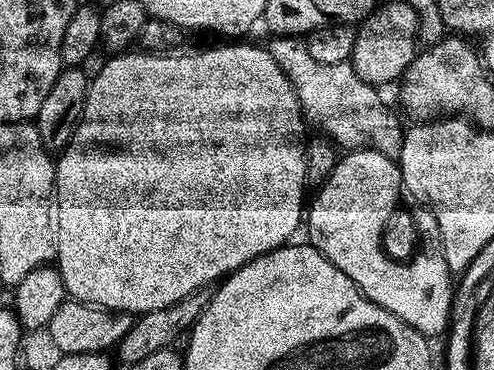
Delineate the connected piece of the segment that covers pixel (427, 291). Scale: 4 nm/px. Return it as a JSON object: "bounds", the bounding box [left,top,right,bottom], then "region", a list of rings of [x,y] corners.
{"bounds":[306,148,454,338],"region":[[[374,148],[354,149],[345,152],[324,180],[323,185],[315,190],[316,198],[312,206],[306,209],[307,240],[322,254],[342,275],[346,275],[357,287],[367,301],[374,302],[378,307],[390,311],[399,321],[405,321],[425,337],[435,338],[435,333],[443,334],[448,328],[452,315],[454,296],[452,297],[453,274],[448,272],[448,264],[443,253],[435,248],[417,252],[411,260],[406,262],[395,261],[384,253],[381,237],[387,220],[401,204],[402,182],[400,180],[400,166],[392,161],[387,152]]]}

